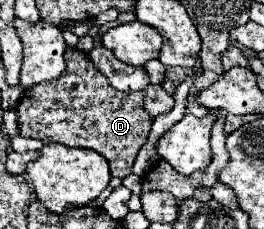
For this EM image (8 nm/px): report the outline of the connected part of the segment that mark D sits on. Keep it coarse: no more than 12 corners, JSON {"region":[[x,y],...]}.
{"region":[[82,50],[24,90],[20,134],[96,150],[132,174],[152,128]]}

